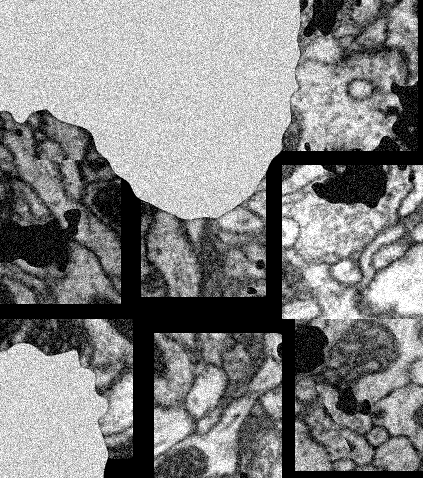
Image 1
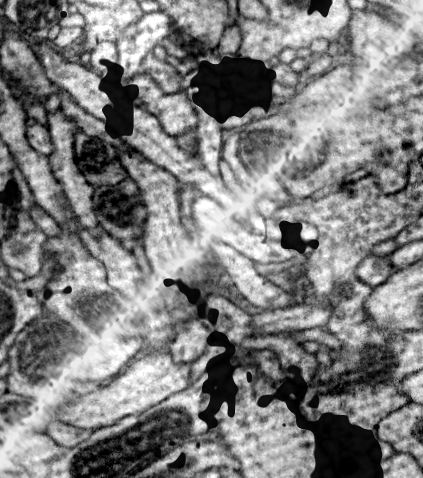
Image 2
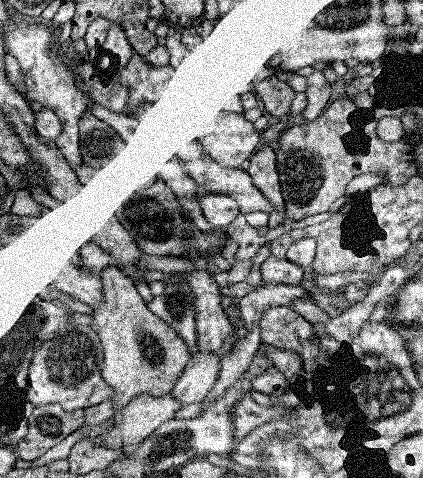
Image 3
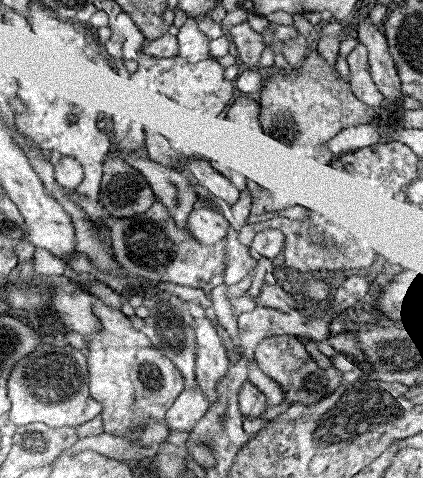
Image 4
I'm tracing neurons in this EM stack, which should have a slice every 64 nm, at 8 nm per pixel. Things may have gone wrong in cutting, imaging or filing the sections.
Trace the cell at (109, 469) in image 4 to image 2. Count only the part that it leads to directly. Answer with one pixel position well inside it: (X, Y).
(64, 435)

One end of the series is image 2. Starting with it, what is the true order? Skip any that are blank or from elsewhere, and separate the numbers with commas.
2, 1, 3, 4

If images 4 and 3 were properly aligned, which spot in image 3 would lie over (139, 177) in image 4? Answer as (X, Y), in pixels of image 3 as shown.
(117, 134)

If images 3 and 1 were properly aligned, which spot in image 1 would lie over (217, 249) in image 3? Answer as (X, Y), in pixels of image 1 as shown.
(196, 232)

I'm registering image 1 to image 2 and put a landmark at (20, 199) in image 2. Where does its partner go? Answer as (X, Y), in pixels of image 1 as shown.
(17, 192)

